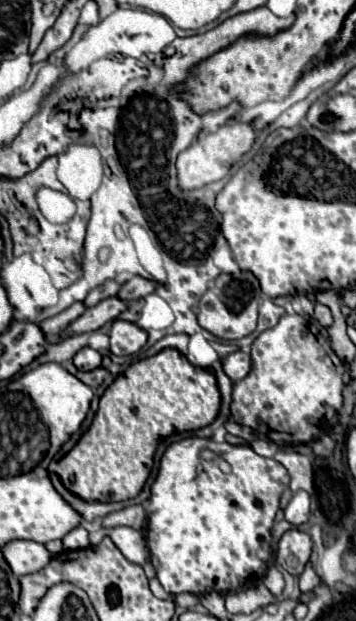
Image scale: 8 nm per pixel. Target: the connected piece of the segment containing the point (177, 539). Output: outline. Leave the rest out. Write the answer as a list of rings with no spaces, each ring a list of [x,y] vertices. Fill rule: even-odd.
[[[189,436],[173,442],[159,462],[157,478],[151,486],[151,498],[147,508],[147,546],[151,552],[151,564],[157,572],[157,580],[169,594],[207,594],[211,590],[227,594],[241,588],[259,584],[265,578],[271,558],[271,526],[279,510],[279,498],[287,488],[289,474],[277,460],[267,460],[255,454],[249,446],[209,446],[207,438]],[[211,448],[231,466],[231,472],[219,468],[219,460],[201,460],[197,452]]]

